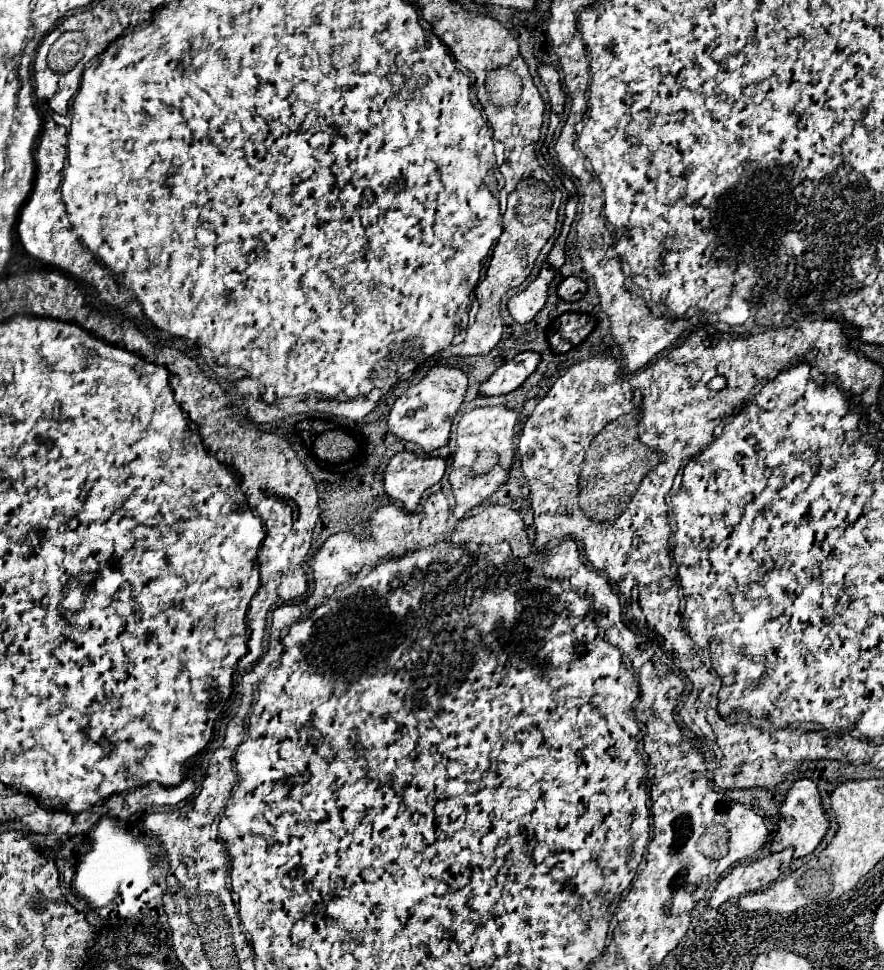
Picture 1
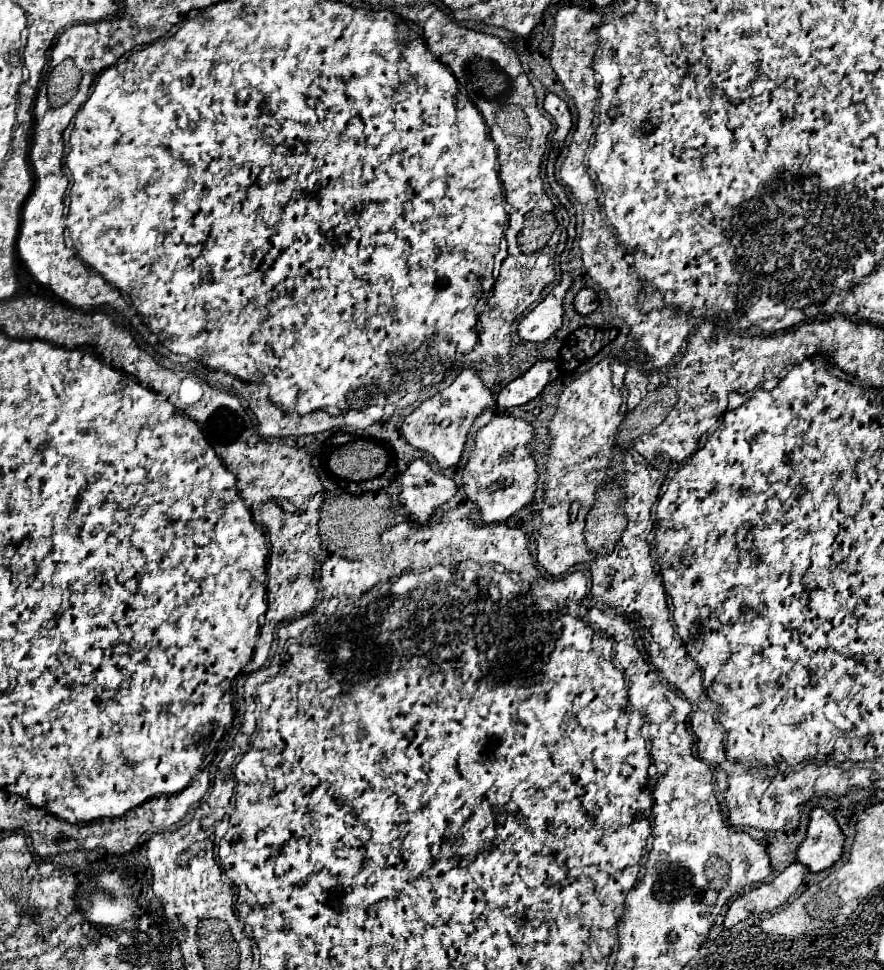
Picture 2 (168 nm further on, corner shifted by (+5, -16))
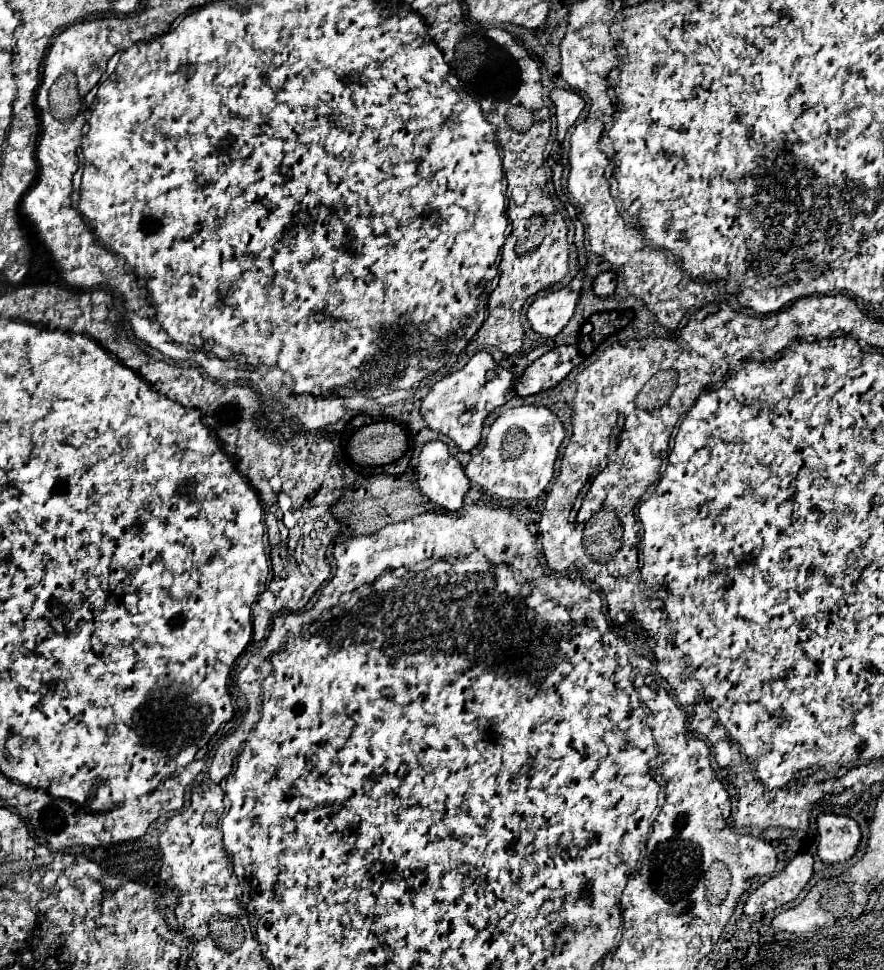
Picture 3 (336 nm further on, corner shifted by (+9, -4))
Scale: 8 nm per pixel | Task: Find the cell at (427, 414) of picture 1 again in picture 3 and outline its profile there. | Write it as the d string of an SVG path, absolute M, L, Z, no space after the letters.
M481 350L465 364L465 368L439 380L431 388L431 392L421 404L421 416L431 430L449 436L463 452L471 452L481 442L481 430L485 418L495 408L507 404L511 398L517 396L513 386L515 386L515 374L495 364L493 356Z

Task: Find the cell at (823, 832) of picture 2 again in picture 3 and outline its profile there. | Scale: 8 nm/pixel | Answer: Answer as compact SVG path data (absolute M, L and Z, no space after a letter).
M821 814L817 818L819 828L819 858L823 862L847 862L855 856L861 842L861 830L849 816Z

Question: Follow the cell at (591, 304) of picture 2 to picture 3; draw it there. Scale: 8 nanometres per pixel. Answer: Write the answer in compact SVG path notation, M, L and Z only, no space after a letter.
M605 272L605 274L599 274L593 282L593 292L597 296L611 296L617 288L617 274L615 272Z

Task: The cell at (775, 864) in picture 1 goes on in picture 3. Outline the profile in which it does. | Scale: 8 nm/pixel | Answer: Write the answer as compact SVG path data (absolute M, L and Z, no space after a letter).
M797 854L781 874L767 880L745 902L745 914L769 912L793 902L813 876L813 856Z

